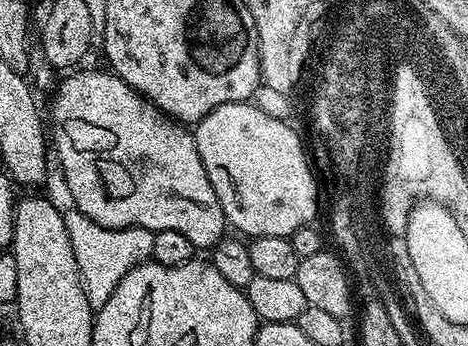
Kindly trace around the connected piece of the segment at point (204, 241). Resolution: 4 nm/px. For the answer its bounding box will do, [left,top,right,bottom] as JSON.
[47,68,227,250]

